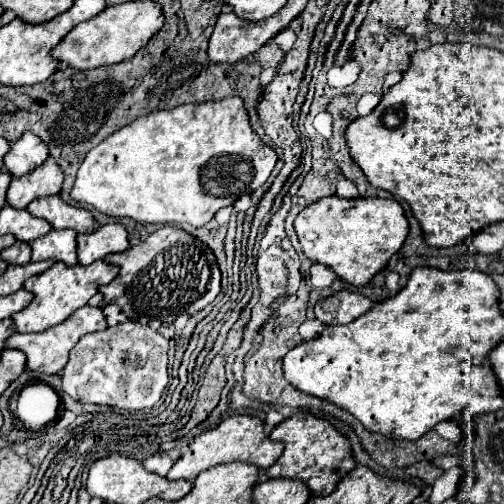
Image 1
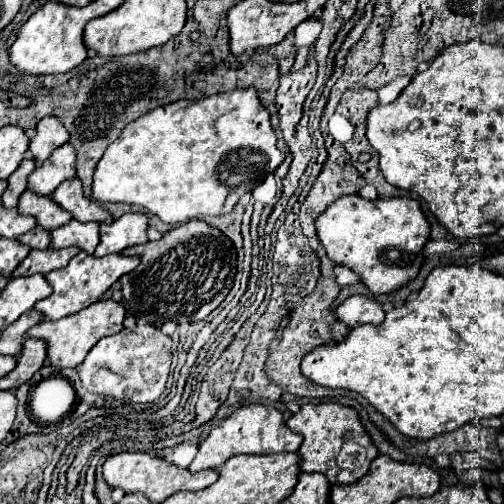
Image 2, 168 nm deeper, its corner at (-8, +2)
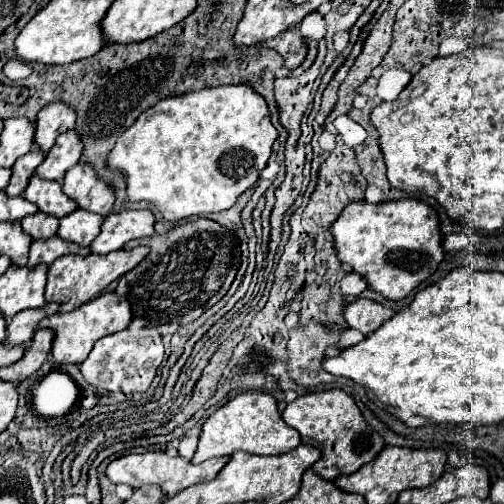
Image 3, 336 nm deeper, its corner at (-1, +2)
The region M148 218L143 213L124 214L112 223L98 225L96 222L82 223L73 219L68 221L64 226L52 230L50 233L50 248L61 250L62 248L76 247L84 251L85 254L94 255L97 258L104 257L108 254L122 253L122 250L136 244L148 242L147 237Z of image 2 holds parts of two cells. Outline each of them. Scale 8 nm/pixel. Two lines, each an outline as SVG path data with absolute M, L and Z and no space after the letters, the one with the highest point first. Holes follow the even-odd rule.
M143 213L124 214L112 223L99 225L99 243L94 251L97 258L108 254L122 253L122 250L136 244L148 242L148 218Z
M73 219L64 226L52 230L50 238L51 249L61 250L74 246L80 248L85 254L94 255L99 243L99 225L96 222L82 223Z

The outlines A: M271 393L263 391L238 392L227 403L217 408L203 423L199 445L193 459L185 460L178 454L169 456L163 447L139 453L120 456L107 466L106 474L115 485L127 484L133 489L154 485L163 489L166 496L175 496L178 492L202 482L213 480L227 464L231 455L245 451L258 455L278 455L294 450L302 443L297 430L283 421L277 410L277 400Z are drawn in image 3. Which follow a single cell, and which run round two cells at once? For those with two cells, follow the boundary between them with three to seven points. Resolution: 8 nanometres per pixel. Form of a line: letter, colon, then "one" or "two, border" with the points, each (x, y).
A: two, border (229, 457), (221, 455), (204, 459), (198, 463), (190, 462)

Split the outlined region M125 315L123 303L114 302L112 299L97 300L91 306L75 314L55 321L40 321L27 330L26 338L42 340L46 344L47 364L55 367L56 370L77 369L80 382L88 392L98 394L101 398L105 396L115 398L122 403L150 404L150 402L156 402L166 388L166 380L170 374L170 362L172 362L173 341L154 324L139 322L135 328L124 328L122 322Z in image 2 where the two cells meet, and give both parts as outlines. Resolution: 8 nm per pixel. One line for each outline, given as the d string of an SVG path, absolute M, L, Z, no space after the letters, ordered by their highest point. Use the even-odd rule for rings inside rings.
M112 299L97 300L91 306L79 310L75 314L64 316L55 321L40 321L30 330L27 330L26 338L42 340L46 344L47 364L55 367L56 370L77 369L78 365L82 364L86 358L88 351L100 338L116 334L122 330L125 315L123 303L114 302Z
M137 323L135 328L122 328L120 332L100 338L86 358L77 367L82 386L88 392L107 396L132 404L156 402L170 374L173 341L154 324Z

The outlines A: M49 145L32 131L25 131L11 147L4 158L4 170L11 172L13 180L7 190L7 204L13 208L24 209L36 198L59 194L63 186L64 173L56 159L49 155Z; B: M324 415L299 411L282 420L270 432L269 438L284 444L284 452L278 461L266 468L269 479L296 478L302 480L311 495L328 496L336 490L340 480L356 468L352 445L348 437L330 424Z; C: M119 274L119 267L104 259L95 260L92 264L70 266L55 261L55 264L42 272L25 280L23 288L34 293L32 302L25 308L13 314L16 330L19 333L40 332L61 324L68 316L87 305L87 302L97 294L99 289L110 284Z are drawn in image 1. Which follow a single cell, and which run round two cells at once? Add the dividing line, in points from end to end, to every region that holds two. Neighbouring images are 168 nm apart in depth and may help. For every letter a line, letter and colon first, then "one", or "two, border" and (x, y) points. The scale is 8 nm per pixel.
A: two, border (49, 155), (32, 171), (13, 177)
B: one
C: one

